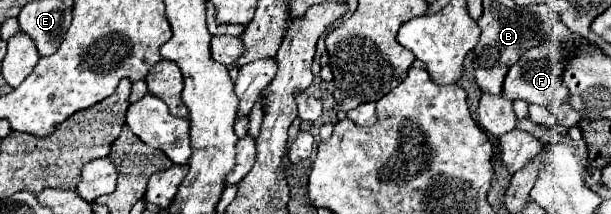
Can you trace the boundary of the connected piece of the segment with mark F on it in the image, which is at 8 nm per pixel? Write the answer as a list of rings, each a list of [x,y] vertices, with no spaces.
[[[551,40],[551,42],[543,42],[537,48],[531,48],[523,54],[523,58],[519,58],[519,62],[515,62],[503,82],[503,94],[507,94],[507,98],[511,100],[525,100],[529,104],[539,104],[539,106],[549,106],[553,104],[565,104],[569,98],[569,90],[563,84],[563,72],[567,66],[567,60],[577,54],[581,50],[581,46],[577,42],[563,42],[563,40]]]

